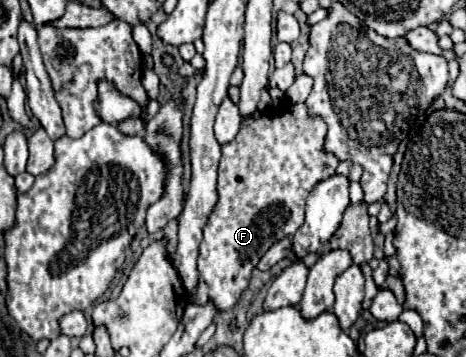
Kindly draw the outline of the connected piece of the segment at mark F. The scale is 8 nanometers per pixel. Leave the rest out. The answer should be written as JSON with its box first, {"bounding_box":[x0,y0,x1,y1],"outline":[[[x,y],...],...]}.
{"bounding_box":[199,103,337,311],"outline":[[[289,103],[283,111],[269,109],[255,119],[243,121],[235,141],[223,145],[223,155],[219,163],[219,201],[203,229],[203,241],[199,251],[199,275],[209,285],[209,299],[217,311],[231,309],[241,293],[249,285],[253,267],[259,263],[261,255],[277,241],[293,235],[305,217],[305,199],[325,177],[331,177],[337,167],[337,157],[323,151],[327,125],[319,117],[311,117],[303,103]]]}

